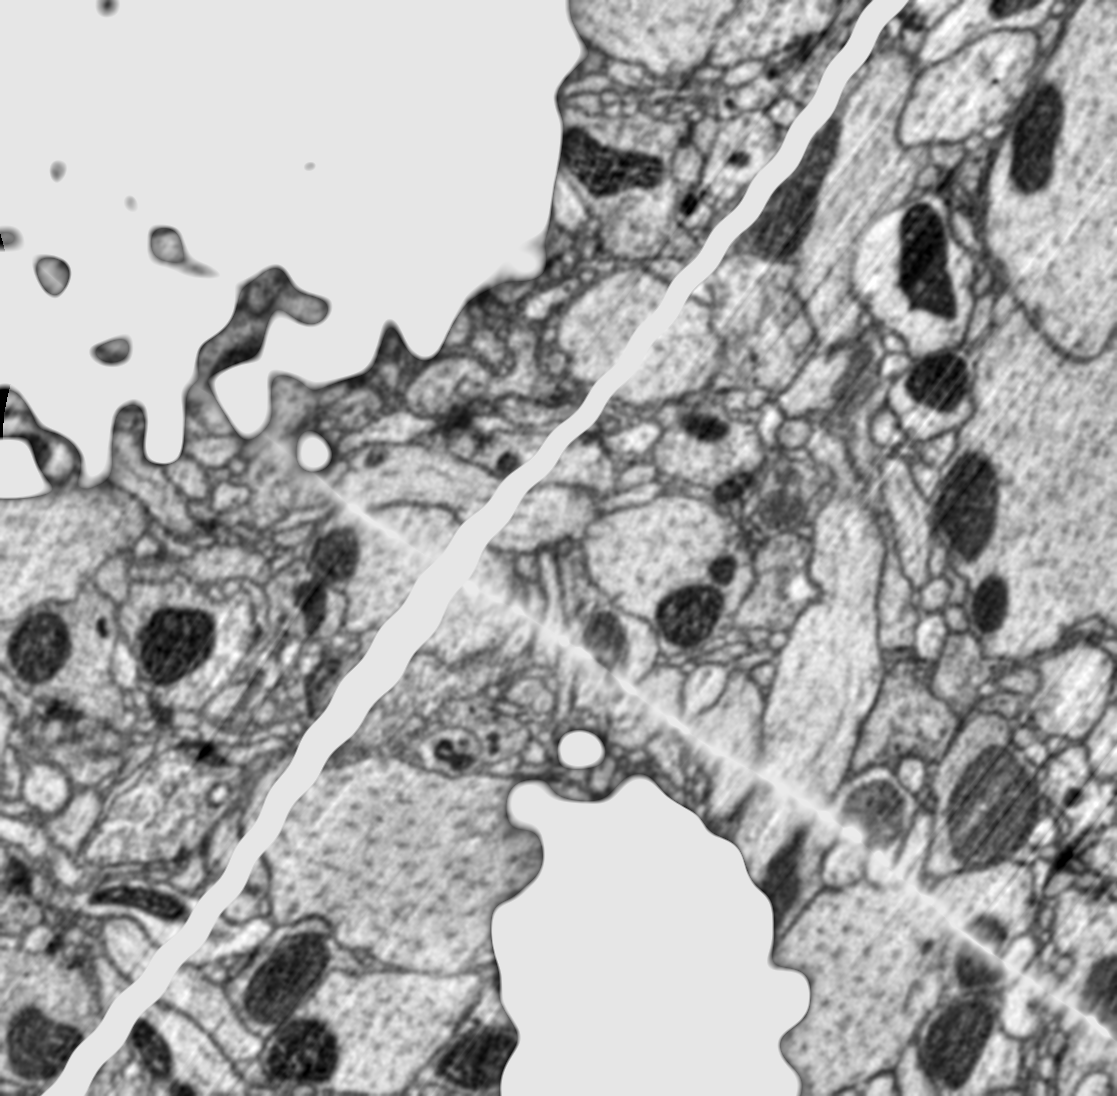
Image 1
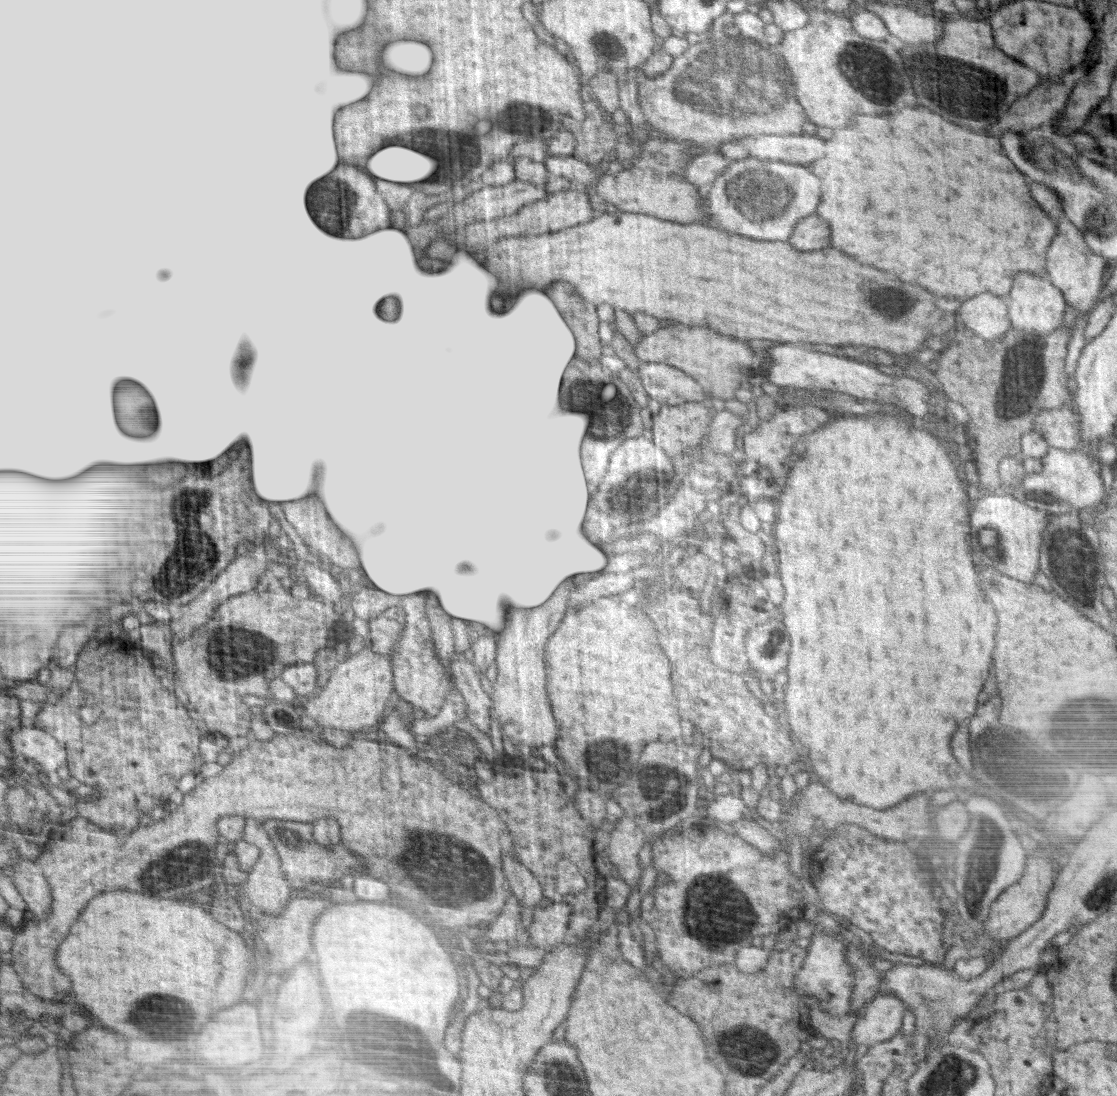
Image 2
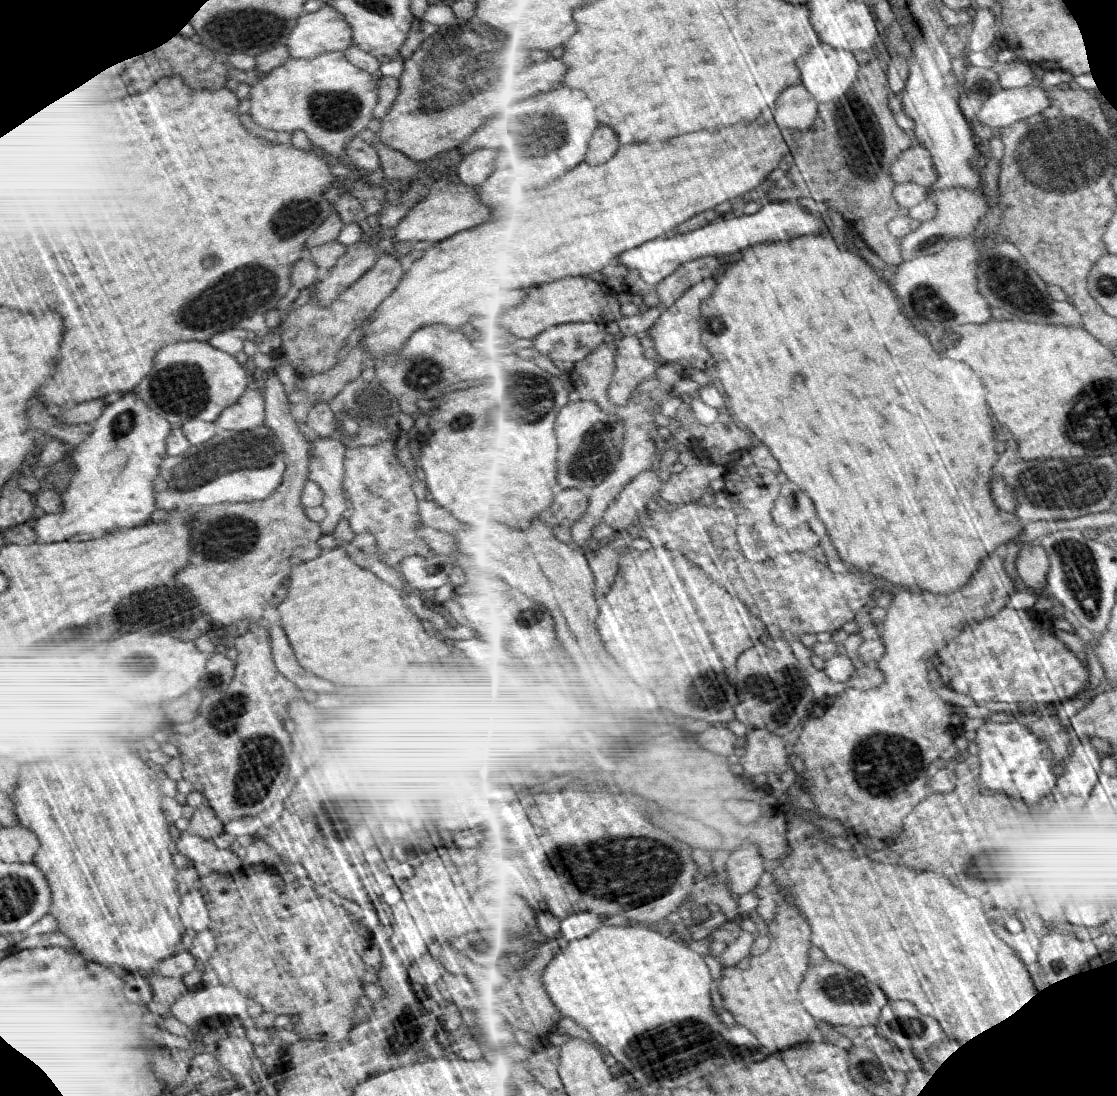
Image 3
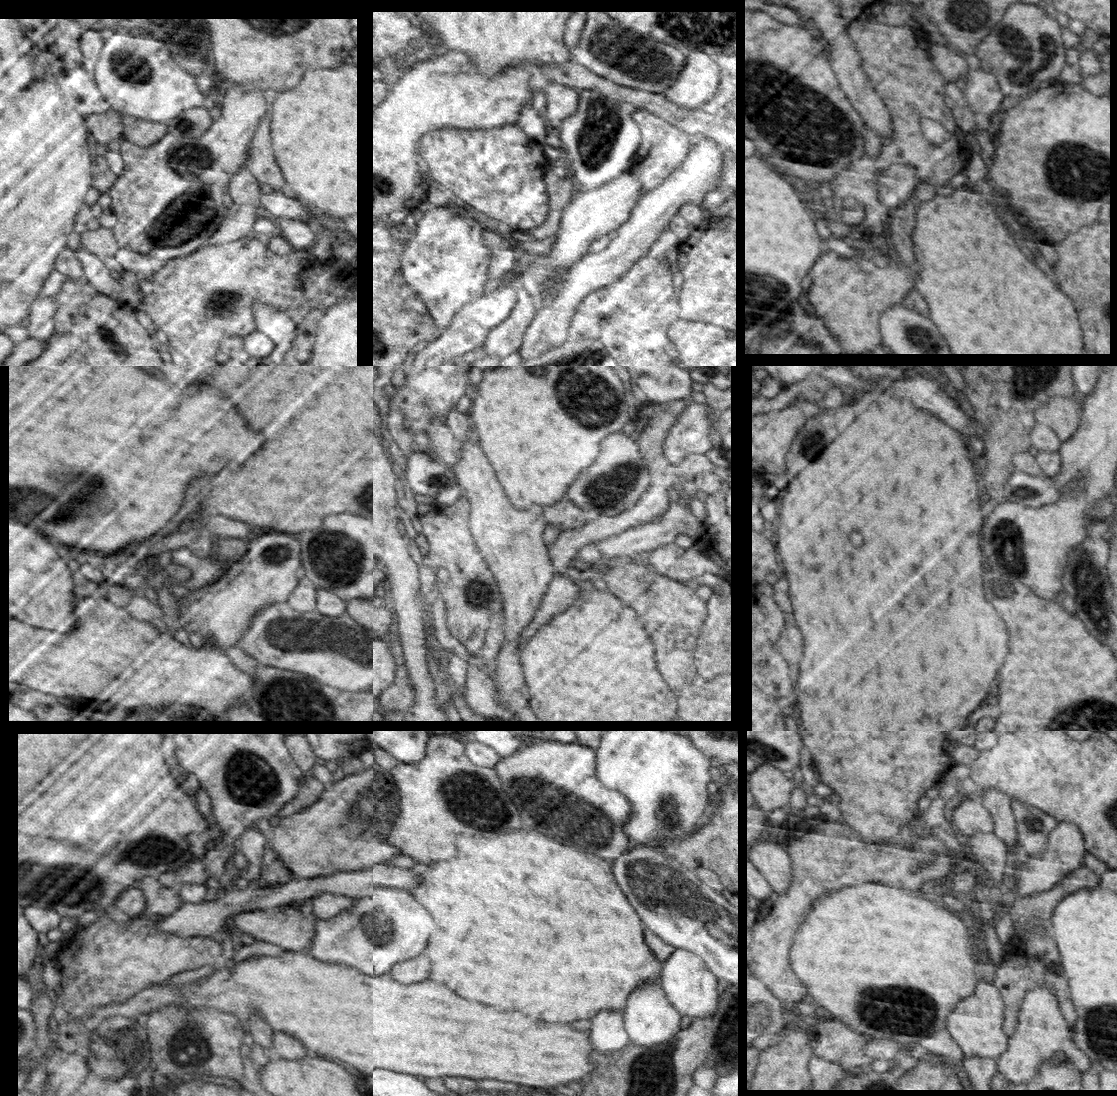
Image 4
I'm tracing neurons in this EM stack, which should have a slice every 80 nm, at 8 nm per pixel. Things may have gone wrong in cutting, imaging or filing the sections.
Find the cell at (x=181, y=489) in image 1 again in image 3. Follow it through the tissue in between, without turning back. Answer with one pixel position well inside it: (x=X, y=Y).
(x=745, y=865)

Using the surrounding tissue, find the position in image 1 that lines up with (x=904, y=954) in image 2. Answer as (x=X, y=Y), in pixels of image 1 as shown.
(x=101, y=820)

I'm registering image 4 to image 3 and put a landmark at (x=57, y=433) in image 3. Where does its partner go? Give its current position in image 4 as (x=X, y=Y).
(x=207, y=531)

